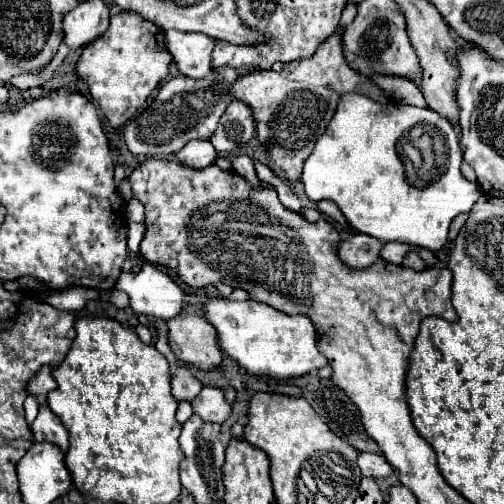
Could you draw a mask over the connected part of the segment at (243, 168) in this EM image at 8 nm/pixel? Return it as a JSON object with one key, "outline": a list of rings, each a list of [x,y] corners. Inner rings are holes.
{"outline":[[[237,156],[237,158],[233,160],[233,170],[235,170],[239,176],[245,178],[245,182],[251,186],[251,190],[263,188],[263,184],[259,182],[259,178],[257,178],[257,174],[255,174],[255,164],[253,164],[253,160],[251,160],[249,156]]]}

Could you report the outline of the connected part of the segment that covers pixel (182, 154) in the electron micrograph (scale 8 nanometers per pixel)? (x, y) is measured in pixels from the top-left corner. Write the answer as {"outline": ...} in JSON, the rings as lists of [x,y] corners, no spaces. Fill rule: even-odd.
{"outline":[[[193,140],[189,144],[183,146],[183,150],[179,150],[177,160],[193,170],[203,170],[209,164],[215,164],[217,160],[217,150],[213,148],[211,142],[201,142],[201,140]]]}

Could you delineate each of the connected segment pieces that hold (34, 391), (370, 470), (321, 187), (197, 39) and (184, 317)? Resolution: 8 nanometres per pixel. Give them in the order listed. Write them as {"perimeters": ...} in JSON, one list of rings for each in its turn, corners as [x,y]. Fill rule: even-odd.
{"perimeters":[[[[43,366],[37,376],[29,380],[29,396],[35,396],[41,406],[47,404],[47,394],[57,388],[57,382],[51,376],[51,366]]],[[[359,452],[357,464],[361,468],[361,474],[369,476],[369,478],[385,478],[385,476],[389,476],[393,472],[393,466],[381,454]]],[[[343,94],[343,96],[341,96],[341,102],[339,102],[339,108],[337,108],[335,116],[331,118],[331,122],[329,122],[325,134],[317,140],[317,144],[315,144],[315,148],[313,148],[313,152],[311,152],[311,156],[305,160],[301,182],[303,182],[303,186],[305,186],[305,194],[307,194],[313,202],[317,202],[317,200],[333,200],[333,202],[339,206],[339,210],[345,214],[347,222],[349,222],[357,232],[375,236],[375,238],[385,240],[385,242],[395,242],[395,240],[397,240],[397,242],[407,242],[407,244],[411,244],[411,246],[415,246],[415,248],[421,246],[421,248],[429,248],[429,250],[441,250],[441,248],[445,246],[445,242],[447,242],[447,230],[449,230],[451,220],[453,220],[457,214],[461,214],[461,212],[469,212],[469,210],[473,208],[473,204],[477,202],[477,198],[483,194],[477,182],[469,182],[469,180],[463,178],[463,174],[461,174],[461,170],[459,170],[459,168],[461,168],[461,162],[463,162],[463,158],[461,158],[459,136],[455,134],[455,130],[453,130],[453,126],[449,124],[449,120],[447,120],[447,118],[441,118],[435,110],[431,110],[431,108],[417,108],[417,106],[409,106],[409,104],[379,104],[379,102],[375,102],[375,100],[371,100],[371,98],[365,98],[365,96],[359,96],[359,94]],[[403,134],[405,134],[405,138],[421,138],[423,134],[427,134],[427,136],[431,138],[431,142],[433,142],[433,150],[431,150],[431,152],[433,152],[433,166],[431,166],[429,170],[421,172],[421,168],[423,168],[423,156],[421,156],[419,150],[413,148],[413,144],[405,144],[405,166],[403,166],[403,162],[401,162],[401,158],[399,158],[399,154],[397,154],[397,148],[395,148],[395,146],[397,146],[397,140],[399,140]]],[[[167,30],[165,44],[183,76],[201,80],[211,74],[211,52],[215,46],[213,38],[205,34]]],[[[185,310],[177,318],[169,322],[169,346],[177,360],[181,360],[187,368],[197,368],[201,372],[215,370],[223,354],[217,346],[215,328],[205,322],[205,318],[197,310]]]]}

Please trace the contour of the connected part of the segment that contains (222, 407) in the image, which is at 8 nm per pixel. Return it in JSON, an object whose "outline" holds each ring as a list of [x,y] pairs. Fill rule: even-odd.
{"outline":[[[205,386],[199,392],[199,396],[191,400],[191,406],[193,406],[193,412],[201,416],[203,422],[223,424],[231,414],[231,406],[225,402],[223,392],[213,386]]]}

